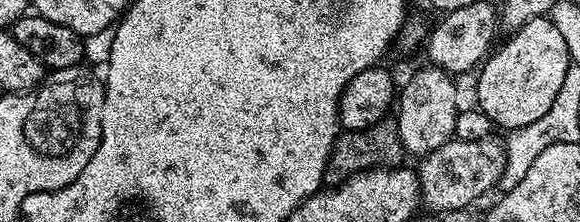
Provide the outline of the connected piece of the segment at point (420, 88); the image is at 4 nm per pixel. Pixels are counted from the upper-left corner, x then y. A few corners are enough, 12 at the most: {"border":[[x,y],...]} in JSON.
{"border":[[424,65],[398,91],[396,132],[423,157],[456,133],[456,83]]}

